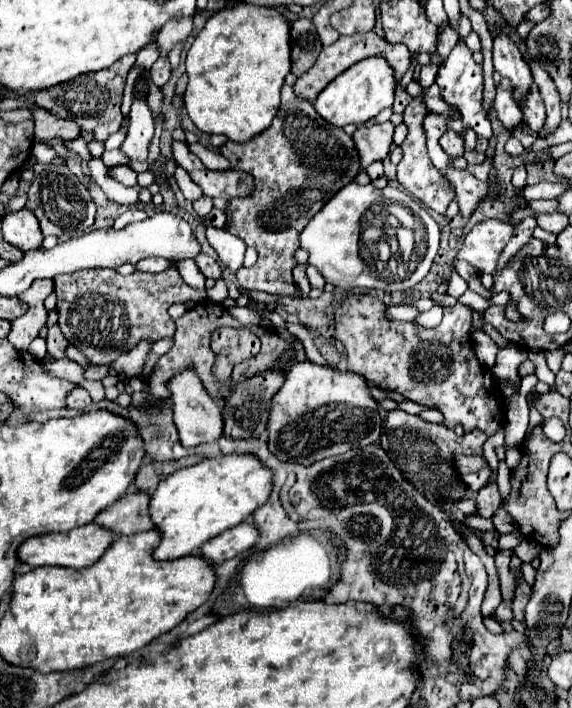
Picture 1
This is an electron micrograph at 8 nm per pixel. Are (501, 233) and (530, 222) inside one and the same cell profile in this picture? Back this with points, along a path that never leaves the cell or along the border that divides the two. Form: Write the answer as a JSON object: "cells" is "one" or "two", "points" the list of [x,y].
{"cells":"two","points":[[493,275],[493,269],[496,269],[500,254],[502,254],[506,244],[514,235],[515,225]]}

